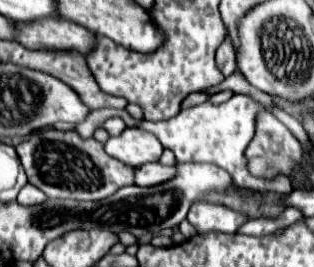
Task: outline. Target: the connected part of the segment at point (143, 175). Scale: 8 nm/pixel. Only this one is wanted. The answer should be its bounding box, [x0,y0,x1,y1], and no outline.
[135,162,177,186]

